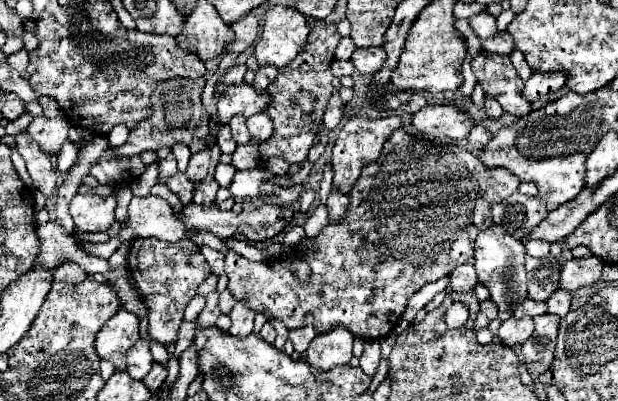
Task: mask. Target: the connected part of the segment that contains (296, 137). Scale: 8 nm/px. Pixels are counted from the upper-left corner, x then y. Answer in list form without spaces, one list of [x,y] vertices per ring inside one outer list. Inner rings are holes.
[[[335,24],[311,30],[309,36],[307,36],[307,44],[297,54],[297,58],[293,62],[289,62],[287,66],[279,68],[277,78],[267,88],[267,94],[269,94],[271,102],[265,108],[265,114],[273,120],[275,130],[273,130],[273,136],[269,140],[259,144],[261,160],[283,158],[287,164],[299,164],[307,158],[307,152],[313,146],[313,138],[321,130],[321,118],[323,118],[323,112],[327,108],[327,102],[333,94],[331,62],[333,62],[333,54],[335,54],[335,48],[337,48],[339,40],[341,40],[341,36],[339,36]],[[297,94],[315,94],[313,112],[305,114],[299,108],[299,104],[295,102]]]

